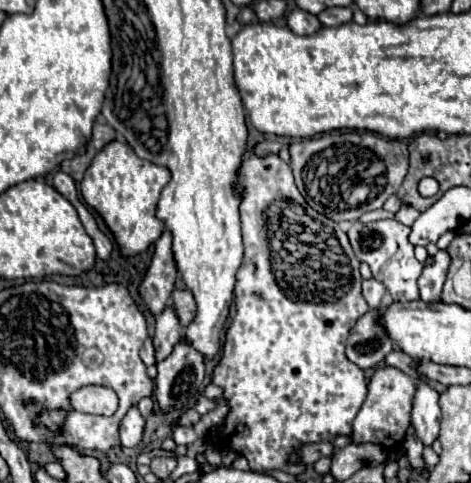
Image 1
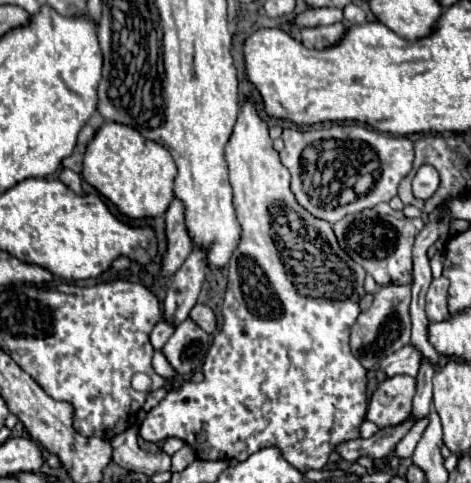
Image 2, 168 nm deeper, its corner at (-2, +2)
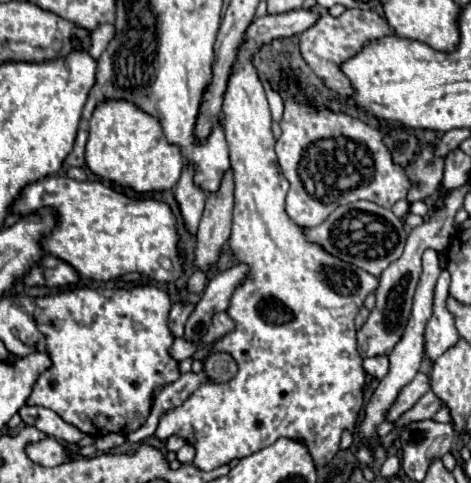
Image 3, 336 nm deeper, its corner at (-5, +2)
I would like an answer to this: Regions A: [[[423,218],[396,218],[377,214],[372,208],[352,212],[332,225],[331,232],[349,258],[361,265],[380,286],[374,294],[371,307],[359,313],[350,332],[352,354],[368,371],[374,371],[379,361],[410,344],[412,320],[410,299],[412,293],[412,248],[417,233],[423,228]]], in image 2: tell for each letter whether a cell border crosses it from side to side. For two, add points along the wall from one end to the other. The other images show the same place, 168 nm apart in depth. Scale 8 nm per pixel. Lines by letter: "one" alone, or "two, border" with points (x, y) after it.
A: two, border (410, 284), (408, 282), (390, 281), (380, 286)

